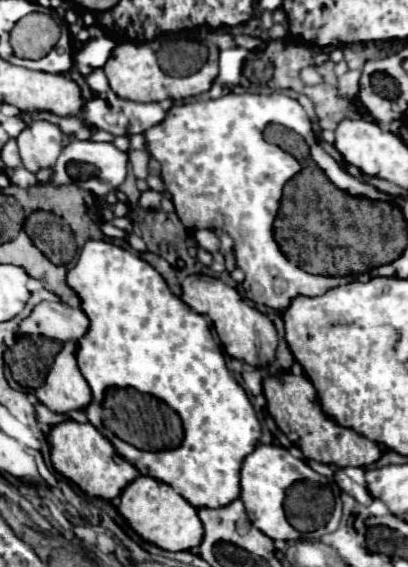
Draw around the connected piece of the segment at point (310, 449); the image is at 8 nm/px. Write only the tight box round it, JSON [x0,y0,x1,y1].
[263,372,381,468]

